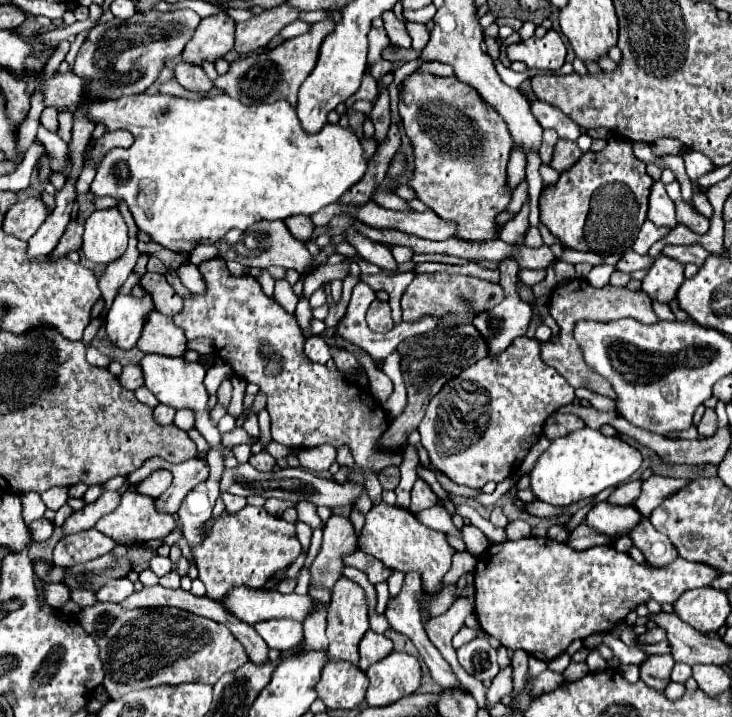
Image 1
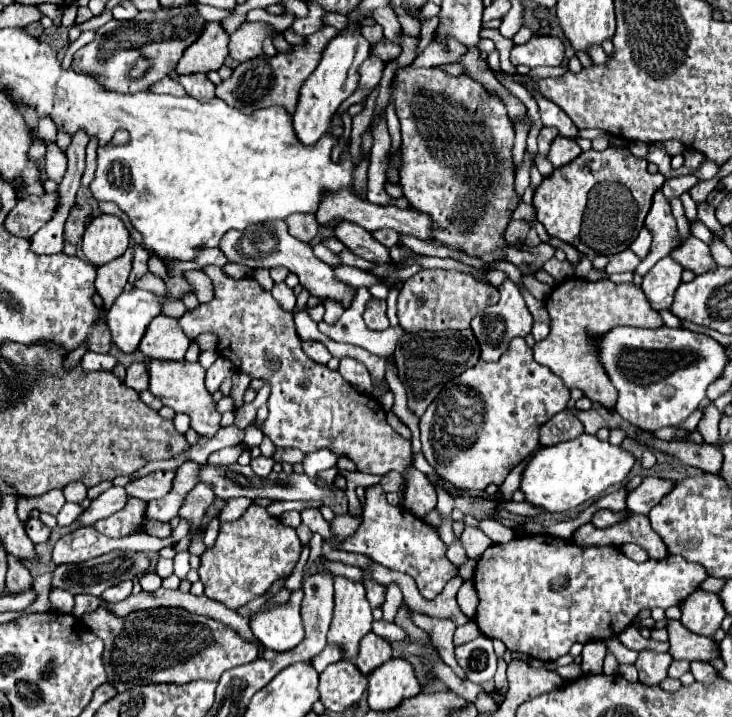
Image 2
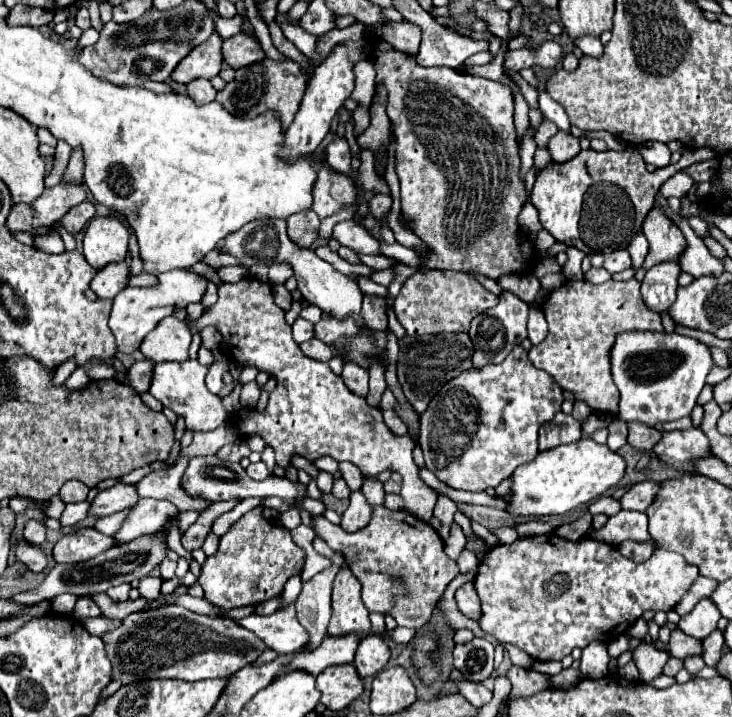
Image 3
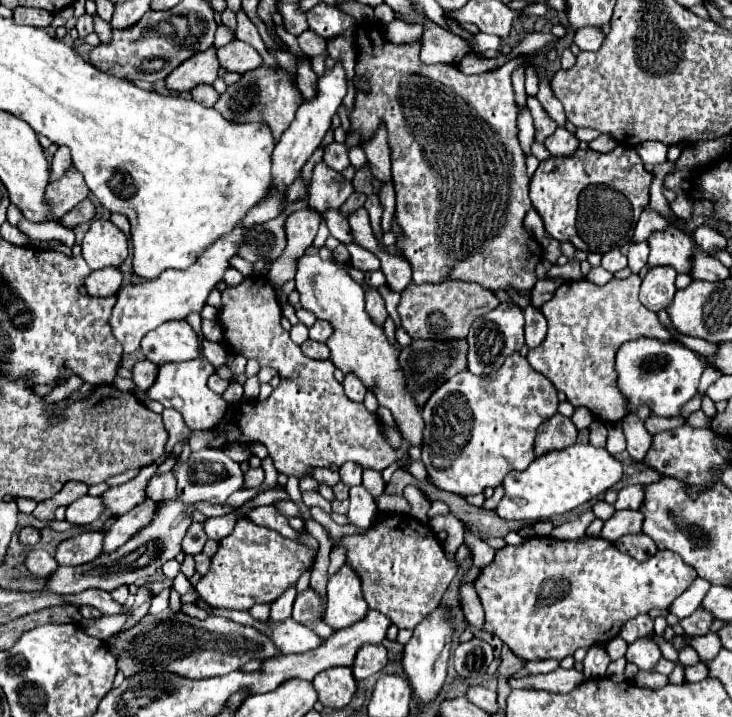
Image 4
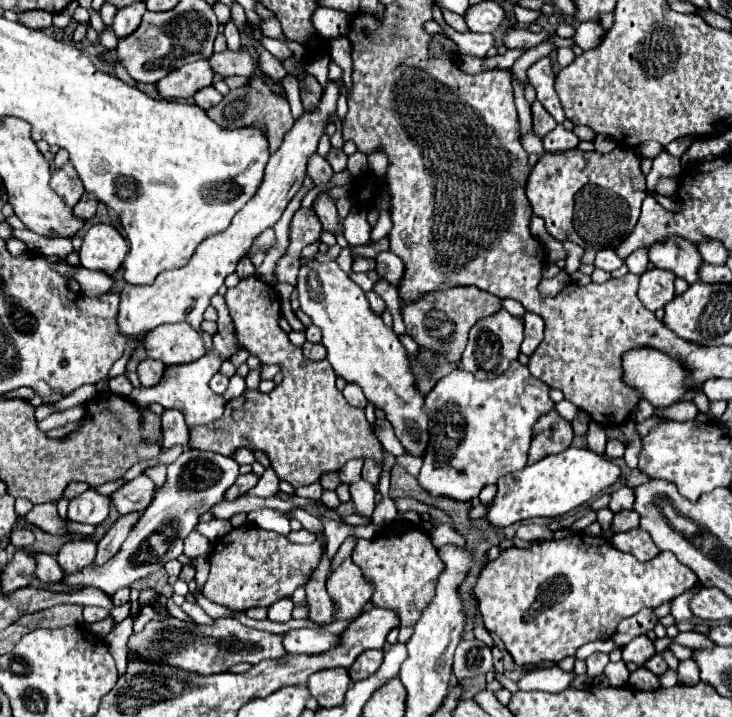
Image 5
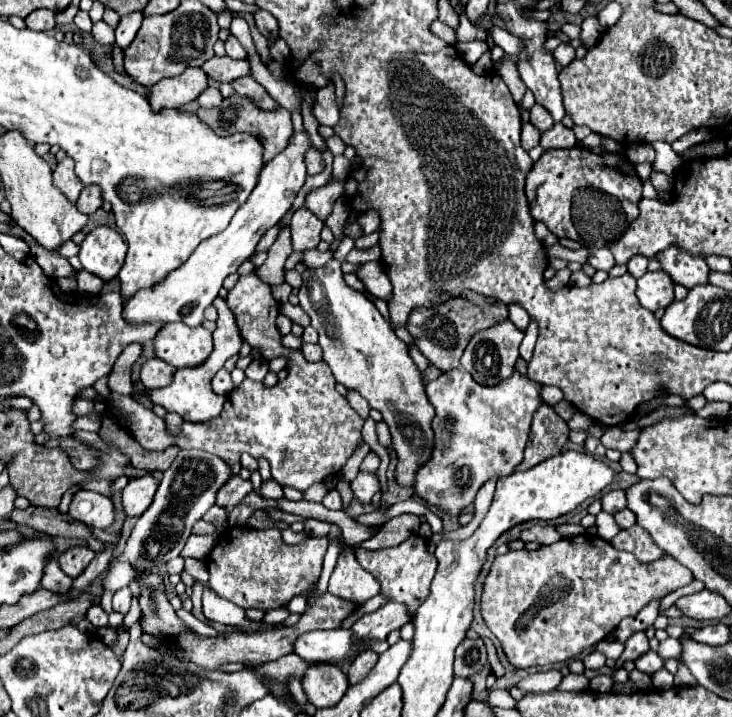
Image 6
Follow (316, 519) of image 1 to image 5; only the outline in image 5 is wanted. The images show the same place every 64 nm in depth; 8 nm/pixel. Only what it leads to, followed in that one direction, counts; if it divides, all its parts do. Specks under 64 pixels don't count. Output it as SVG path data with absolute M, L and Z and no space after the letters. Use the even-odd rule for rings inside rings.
M364 460L362 478L372 482L374 486L378 486L378 476L380 476L380 464L376 464L376 460ZM392 524L374 540L358 540L352 560L376 586L372 602L378 608L400 612L402 626L414 626L418 622L424 604L432 598L436 576L440 576L440 568L444 568L426 532L418 528L392 528Z

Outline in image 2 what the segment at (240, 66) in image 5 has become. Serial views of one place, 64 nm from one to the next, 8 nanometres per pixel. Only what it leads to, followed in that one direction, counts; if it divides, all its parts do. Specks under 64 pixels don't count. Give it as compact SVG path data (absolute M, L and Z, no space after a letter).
M244 22L232 36L228 42L228 52L230 58L234 58L236 62L244 62L244 60L252 60L256 56L262 54L262 42L266 36L274 36L276 30L268 24L262 22Z

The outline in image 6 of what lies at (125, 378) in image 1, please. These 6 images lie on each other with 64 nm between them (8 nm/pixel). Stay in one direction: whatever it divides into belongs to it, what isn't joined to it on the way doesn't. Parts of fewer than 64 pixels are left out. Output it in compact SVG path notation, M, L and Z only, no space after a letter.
M152 358L148 360L144 366L142 366L142 372L140 372L140 380L142 384L148 388L148 390L156 390L156 388L164 388L172 382L172 376L174 376L176 368L166 364L164 360L160 358Z

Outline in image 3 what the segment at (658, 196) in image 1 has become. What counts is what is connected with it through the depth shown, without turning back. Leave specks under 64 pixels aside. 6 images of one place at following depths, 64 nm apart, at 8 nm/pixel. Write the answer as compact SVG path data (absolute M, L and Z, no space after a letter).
M658 208L648 214L648 224L644 224L644 236L650 242L650 252L644 260L644 268L650 270L660 262L678 262L686 250L686 238Z

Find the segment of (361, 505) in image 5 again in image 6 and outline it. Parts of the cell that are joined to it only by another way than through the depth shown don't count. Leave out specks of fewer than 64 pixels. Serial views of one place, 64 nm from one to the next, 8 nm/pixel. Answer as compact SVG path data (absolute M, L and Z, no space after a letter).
M358 472L358 476L350 482L354 496L368 504L376 492L380 492L380 480L376 472Z

